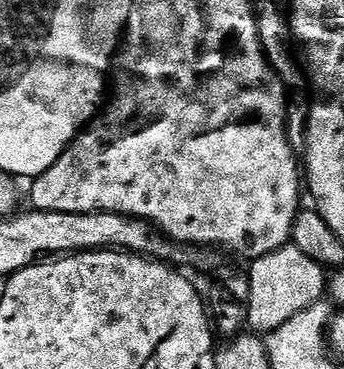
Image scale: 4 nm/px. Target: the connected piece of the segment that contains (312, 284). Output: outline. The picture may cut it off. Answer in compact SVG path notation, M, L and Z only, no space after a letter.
M291 244L253 259L249 266L250 300L247 304L247 327L256 334L267 334L280 328L292 316L321 301L327 291L328 276L325 267Z

